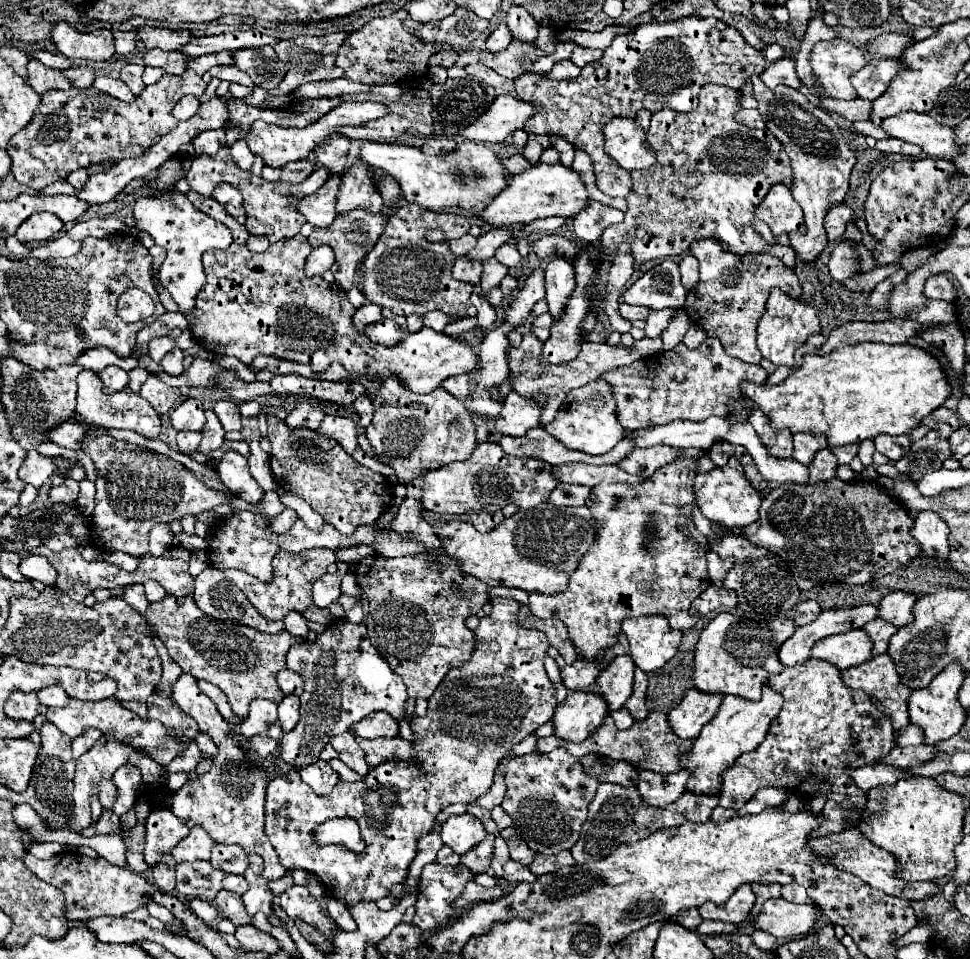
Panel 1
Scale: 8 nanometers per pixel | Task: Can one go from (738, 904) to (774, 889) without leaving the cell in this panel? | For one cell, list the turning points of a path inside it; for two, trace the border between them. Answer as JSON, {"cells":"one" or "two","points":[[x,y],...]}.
{"cells":"two","points":[[751,885],[752,890],[756,895],[756,903],[752,908],[751,917]]}

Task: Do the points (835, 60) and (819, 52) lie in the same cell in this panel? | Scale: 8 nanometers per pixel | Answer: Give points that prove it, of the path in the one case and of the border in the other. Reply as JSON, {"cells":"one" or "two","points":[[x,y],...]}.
{"cells":"one","points":[[827,58]]}

